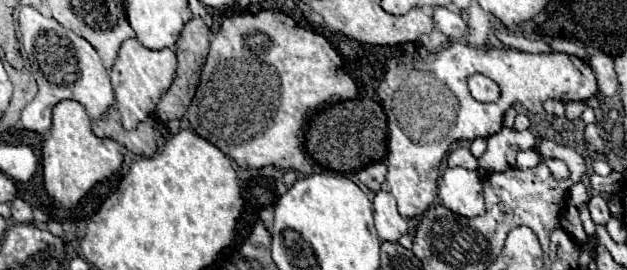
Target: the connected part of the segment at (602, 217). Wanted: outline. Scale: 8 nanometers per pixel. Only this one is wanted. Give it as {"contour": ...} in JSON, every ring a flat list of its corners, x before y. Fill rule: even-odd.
{"contour":[[594,194,588,202,588,208,590,208,590,214,592,214,592,220,594,224,606,224,610,220,610,210,608,210,608,204,602,196]]}

